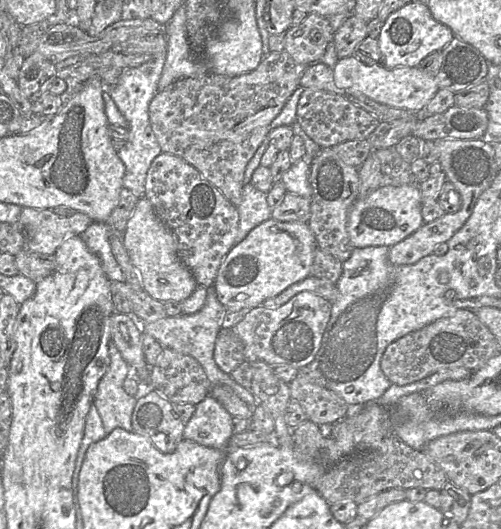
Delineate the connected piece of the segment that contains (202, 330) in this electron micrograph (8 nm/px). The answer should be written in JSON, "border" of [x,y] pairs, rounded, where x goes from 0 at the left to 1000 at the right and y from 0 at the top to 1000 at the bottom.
{"border":[[[427,541],[413,544],[413,561],[401,586],[383,595],[357,595],[351,599],[331,597],[319,605],[283,611],[283,628],[289,628],[313,643],[325,658],[339,658],[351,665],[385,675],[407,698],[421,732],[449,728],[485,756],[495,767],[515,766],[515,754],[499,735],[477,728],[461,711],[445,703],[427,679],[431,641],[441,622],[451,582],[435,567]]]}

